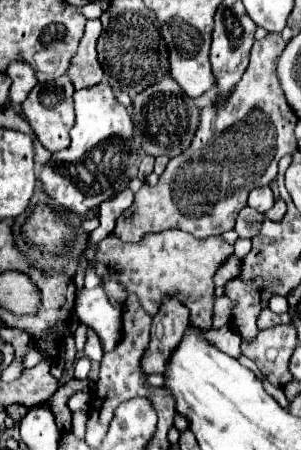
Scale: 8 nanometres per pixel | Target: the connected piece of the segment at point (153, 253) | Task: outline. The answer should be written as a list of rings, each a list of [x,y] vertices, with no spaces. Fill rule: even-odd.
[[[162,230],[148,232],[140,242],[120,242],[114,234],[108,234],[102,242],[96,244],[94,268],[104,280],[104,264],[114,272],[128,294],[136,294],[138,302],[148,314],[158,312],[158,302],[164,294],[176,296],[190,308],[190,322],[200,328],[210,328],[212,324],[212,306],[214,306],[214,282],[212,276],[216,268],[232,254],[232,246],[222,242],[222,238],[204,238],[198,240],[192,234],[182,230]],[[106,258],[106,262],[104,262]]]

